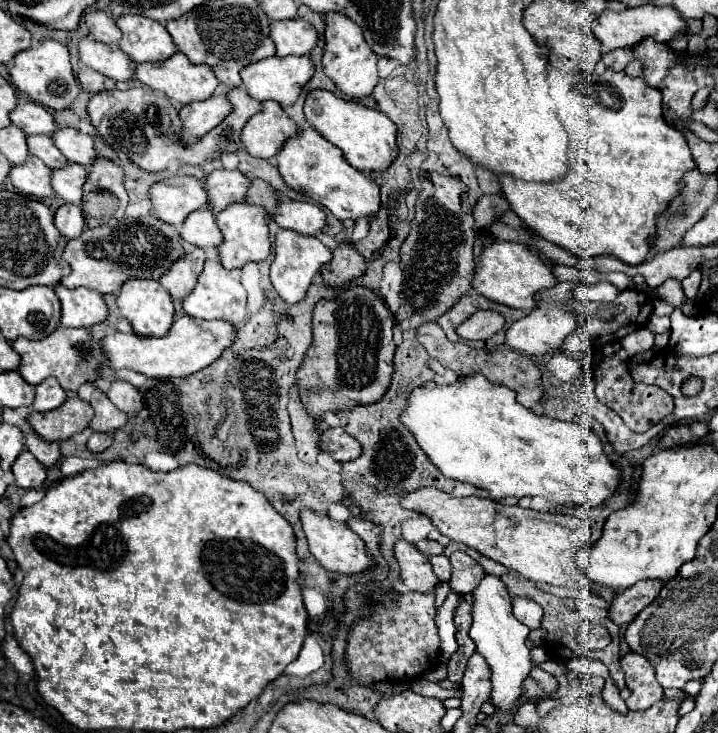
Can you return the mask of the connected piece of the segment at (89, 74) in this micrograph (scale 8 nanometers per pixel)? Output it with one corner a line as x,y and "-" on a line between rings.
81,68
79,70
79,84
85,92
89,94
99,94
103,90
113,90
115,88
115,82
91,68

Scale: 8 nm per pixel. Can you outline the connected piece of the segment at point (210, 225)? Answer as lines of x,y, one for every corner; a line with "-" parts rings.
207,208
193,212
185,220
179,232
185,242
199,246
199,248
207,248
207,246
217,248
223,242
223,234
219,232
219,226
215,224
215,214

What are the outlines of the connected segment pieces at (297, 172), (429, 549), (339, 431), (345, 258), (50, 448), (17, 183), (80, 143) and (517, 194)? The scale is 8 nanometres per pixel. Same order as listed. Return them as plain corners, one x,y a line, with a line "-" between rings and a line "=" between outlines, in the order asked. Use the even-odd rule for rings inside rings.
307,128
299,132
299,136
287,140
281,150
283,152
279,152
275,160
285,182
293,190
311,196
317,204
325,206
339,220
355,222
365,216
375,216
375,212
379,210
379,186
355,168
351,168
343,158
343,152
339,152
339,148
327,142
313,128
=
421,540
415,544
423,554
427,556
435,556
435,554
441,554
443,552
443,546
439,542
433,542
433,540
=
329,428
327,432
323,432
323,444
321,450
325,450
329,456
333,456
339,462
349,462
359,458
361,454
361,444
349,436
343,428
=
341,242
333,250
333,260
325,266
321,278
329,288
343,288
353,278
359,278
363,272
365,272
363,256
355,250
353,244
=
31,428
25,434
25,448
45,466
51,468
61,460
61,452
59,452
59,442
45,442
41,440
=
29,156
21,166
13,166
9,180
21,194
29,194
35,198
55,196
55,190
51,188
51,168
47,168
35,156
=
59,128
53,132
53,142
55,146
65,154
65,158
69,162
81,164
85,168
89,168
95,162
97,150
95,150
95,142
91,136
81,134
77,128
=
557,70
549,72
549,82
553,82
555,98
559,100
559,116
563,126
571,136
569,174
553,184
523,182
511,176
499,176
505,198
511,210
541,238
565,248
573,256
583,260
595,260
599,256
613,256
629,266
637,266
651,256
649,238
657,232
657,216
665,212
681,192
681,182
685,172
695,170
687,138
671,128
661,112
661,92
643,84
641,78
629,78
625,72
605,70
605,74
573,74
577,90
581,94
581,106
571,110
569,106
569,76
-
573,120
581,120
579,134
573,140

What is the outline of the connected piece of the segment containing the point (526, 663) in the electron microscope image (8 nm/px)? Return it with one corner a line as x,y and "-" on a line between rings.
485,574
479,586
473,590
473,626
471,638
477,644
477,652
487,660
491,668
491,700
499,710
513,710
521,704
523,696
523,680
529,676
533,668
529,648
525,640
529,636
529,628
523,626
511,612
511,596
507,586
501,582
499,576

